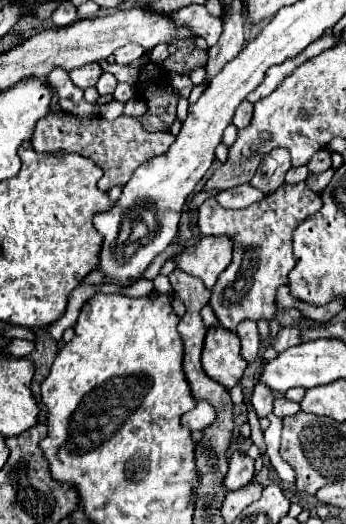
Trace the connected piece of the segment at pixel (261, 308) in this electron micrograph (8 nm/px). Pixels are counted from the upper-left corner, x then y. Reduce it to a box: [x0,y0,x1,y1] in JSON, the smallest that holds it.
[199,182,321,330]

